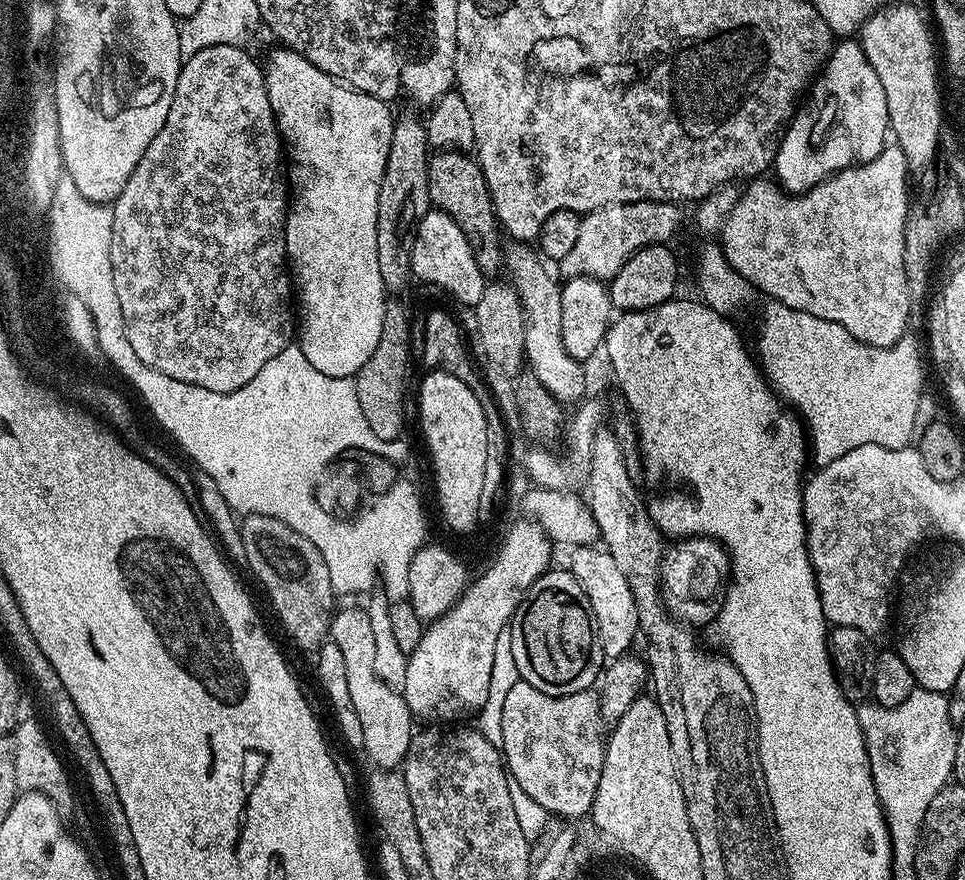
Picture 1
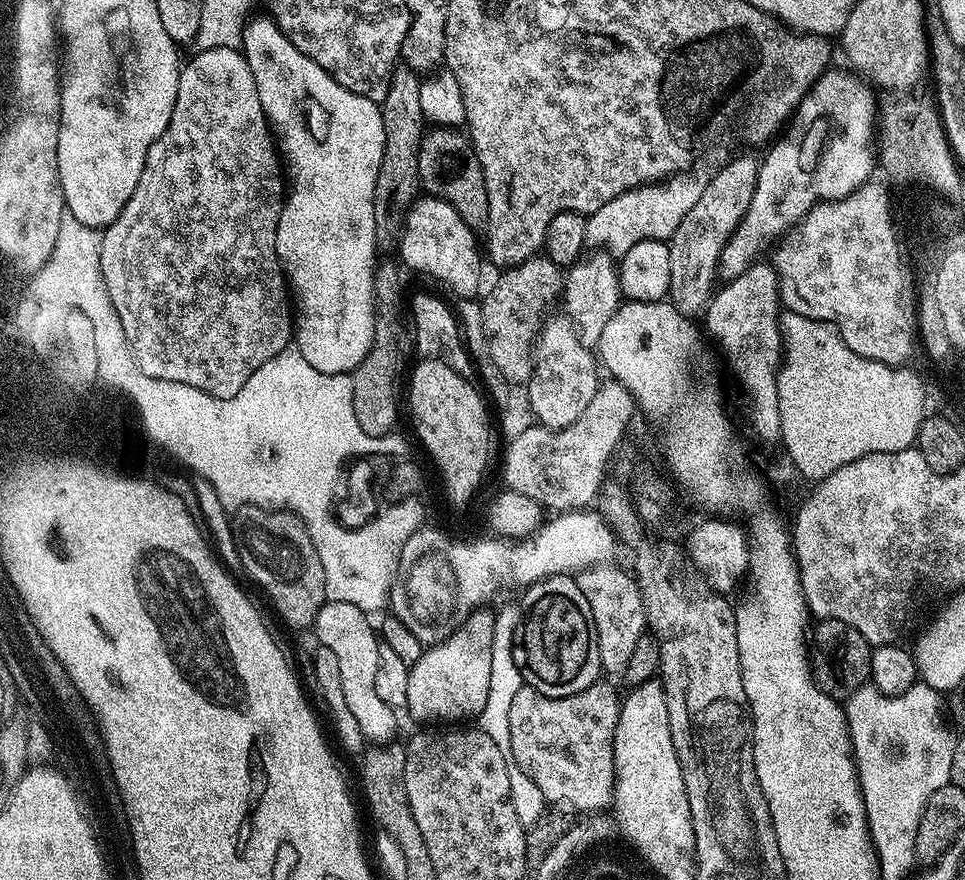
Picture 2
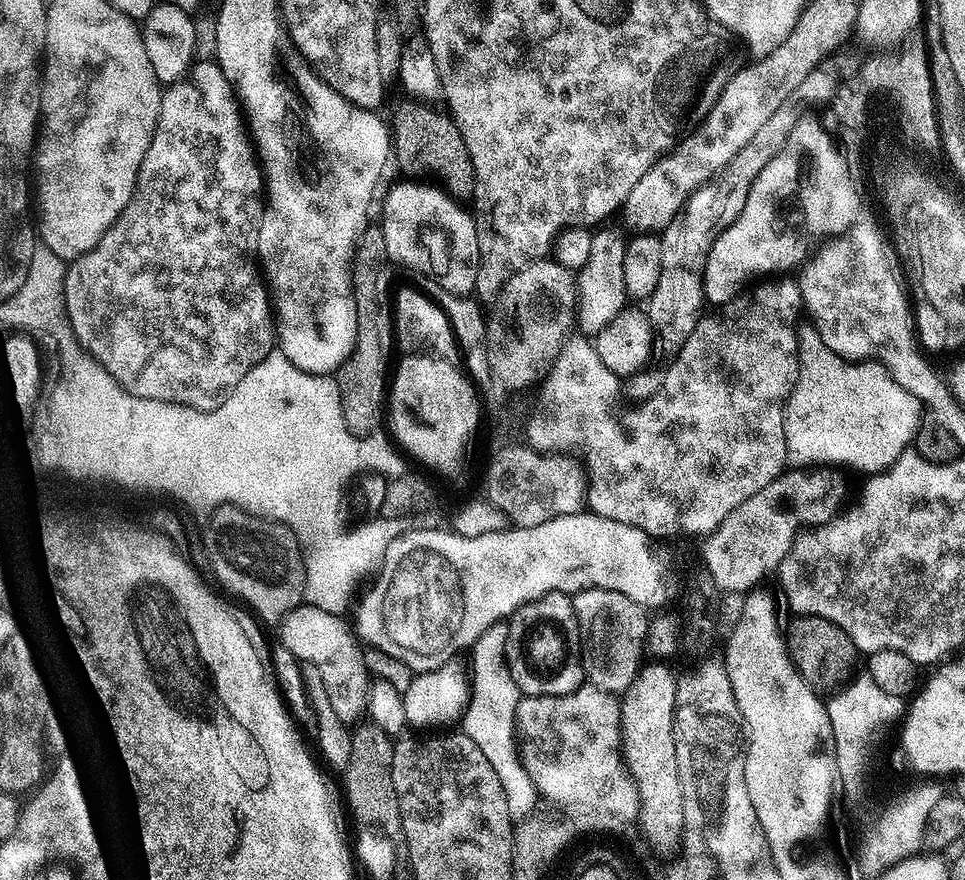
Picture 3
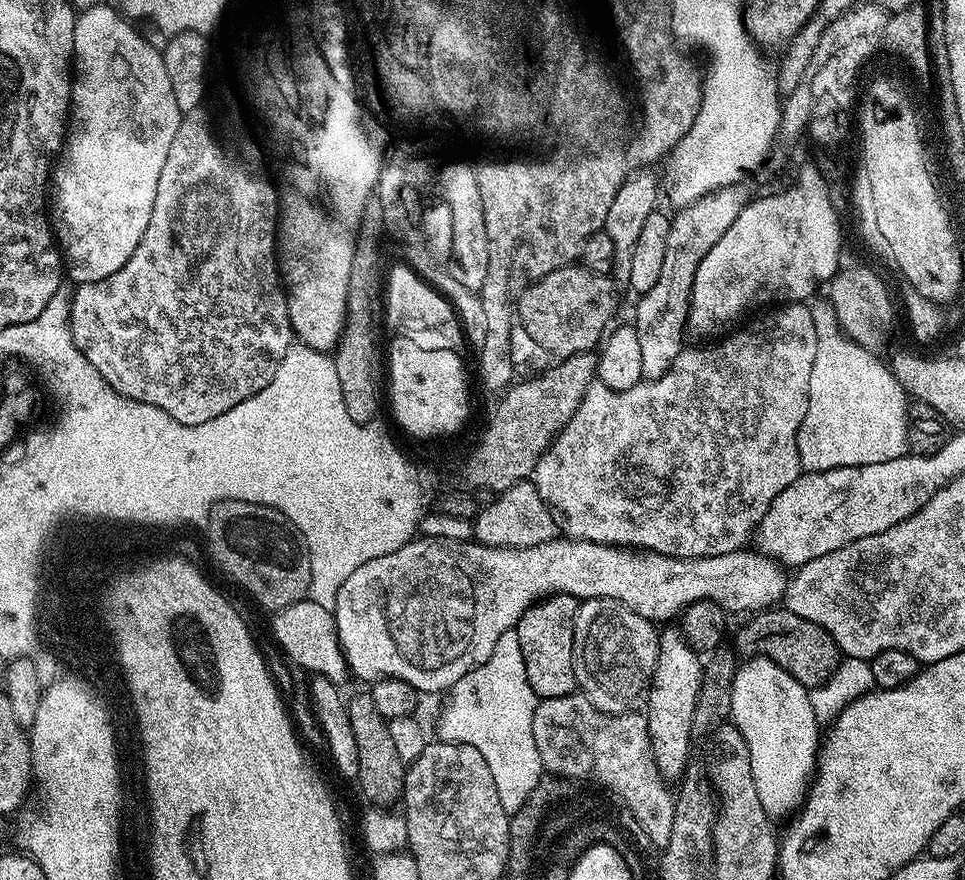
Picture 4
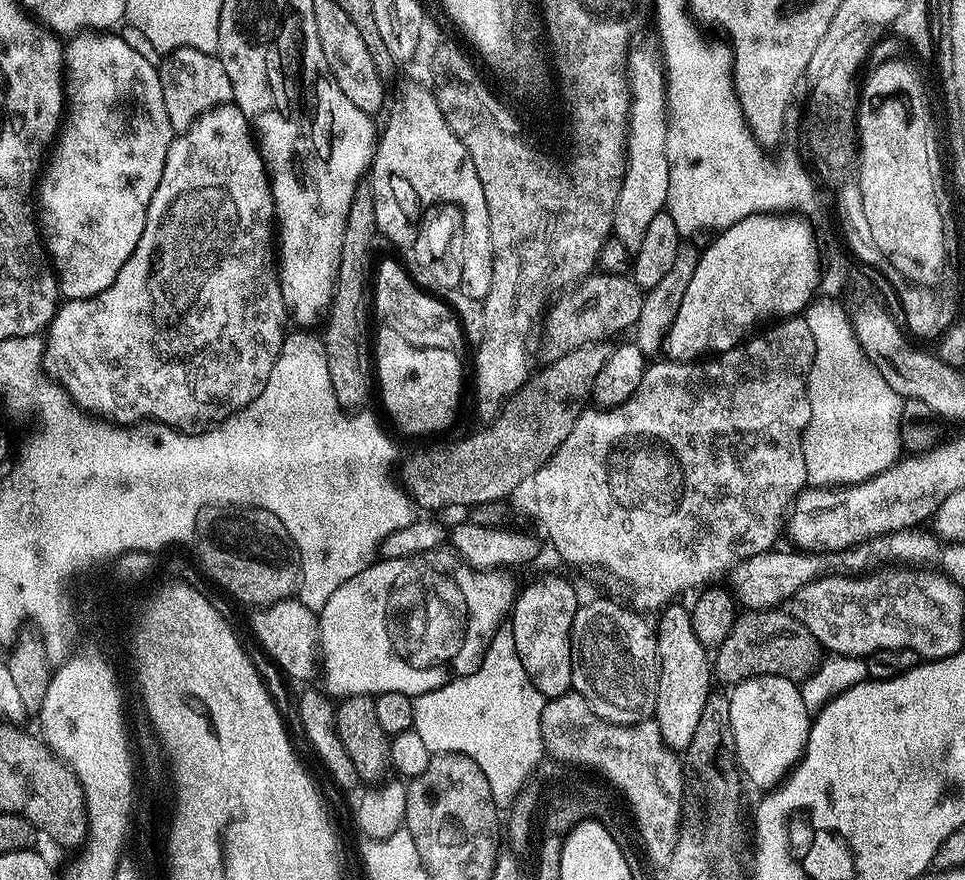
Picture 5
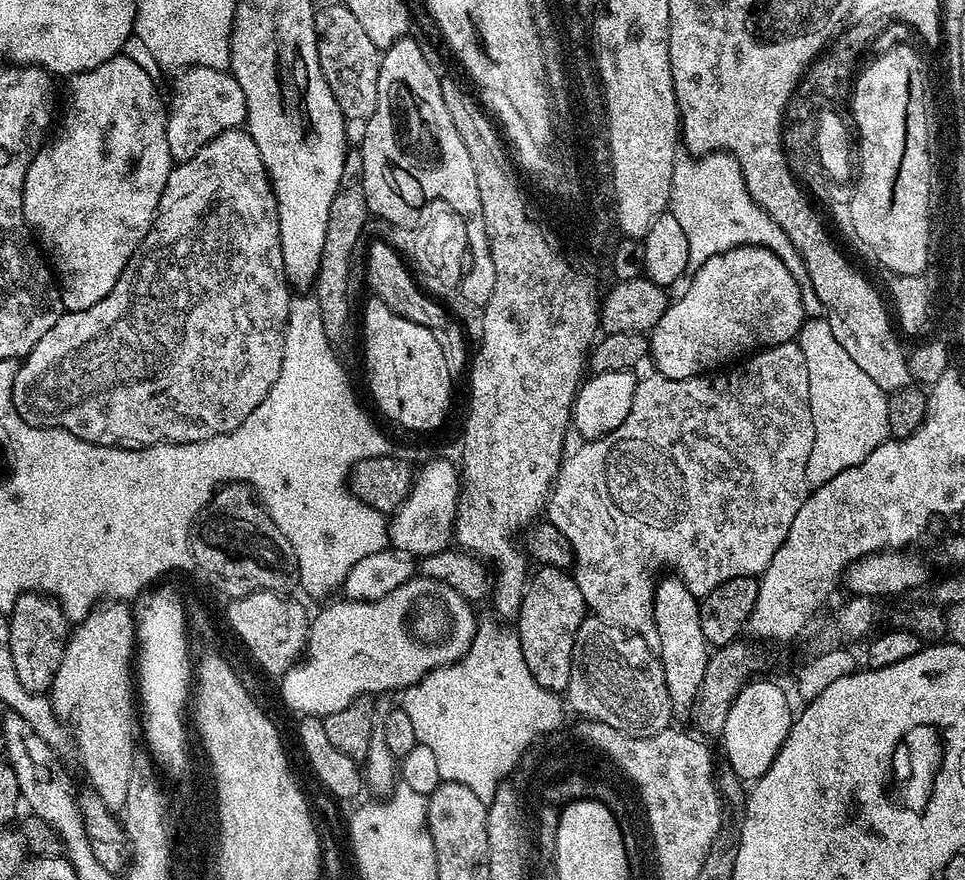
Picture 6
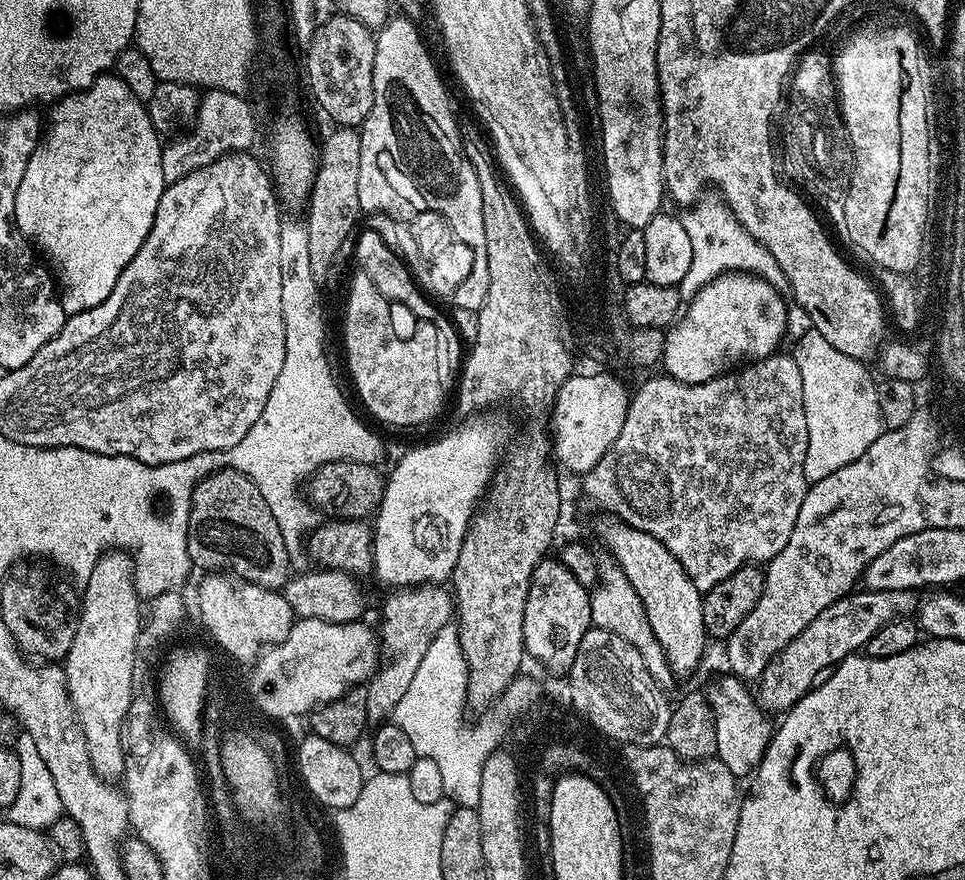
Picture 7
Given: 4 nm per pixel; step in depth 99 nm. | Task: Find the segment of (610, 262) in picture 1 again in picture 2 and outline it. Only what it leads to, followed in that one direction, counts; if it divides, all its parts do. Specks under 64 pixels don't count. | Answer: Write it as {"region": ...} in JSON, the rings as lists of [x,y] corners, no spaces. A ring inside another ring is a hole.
{"region":[[[676,172],[670,176],[618,194],[618,198],[610,198],[606,206],[591,213],[586,222],[588,244],[599,246],[619,258],[626,254],[626,250],[630,250],[630,246],[638,246],[638,242],[671,240],[674,230],[678,230],[678,222],[682,222],[698,198],[702,198],[702,190],[706,190],[709,180],[703,174],[691,172]]]}

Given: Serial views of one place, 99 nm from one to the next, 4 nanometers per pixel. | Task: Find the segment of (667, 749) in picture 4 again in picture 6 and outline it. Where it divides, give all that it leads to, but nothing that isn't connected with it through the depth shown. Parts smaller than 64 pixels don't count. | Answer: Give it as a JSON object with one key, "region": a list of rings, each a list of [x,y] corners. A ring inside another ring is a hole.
{"region":[[[675,574],[665,575],[665,580],[661,579],[656,585],[656,593],[654,594],[654,602],[652,603],[652,613],[654,614],[654,626],[658,630],[658,655],[660,657],[660,665],[664,671],[666,678],[666,690],[670,694],[670,702],[672,703],[673,717],[680,718],[680,716],[687,717],[692,711],[698,690],[702,686],[702,674],[706,674],[706,666],[708,665],[708,658],[710,655],[710,646],[706,642],[706,638],[702,634],[702,618],[700,617],[700,600],[694,595],[690,594],[690,590],[684,583],[676,577]]]}

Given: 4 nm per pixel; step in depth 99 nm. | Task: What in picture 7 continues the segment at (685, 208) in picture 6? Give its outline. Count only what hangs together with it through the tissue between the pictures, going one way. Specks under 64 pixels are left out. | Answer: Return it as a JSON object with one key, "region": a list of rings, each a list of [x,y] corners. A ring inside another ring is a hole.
{"region":[[[701,198],[683,213],[682,219],[686,226],[686,234],[690,238],[690,250],[694,250],[694,258],[690,262],[690,270],[686,270],[686,278],[678,285],[680,295],[685,301],[693,300],[714,278],[723,276],[725,272],[751,272],[763,276],[765,280],[775,281],[775,276],[781,275],[778,262],[762,247],[734,218],[723,199],[708,200]]]}

